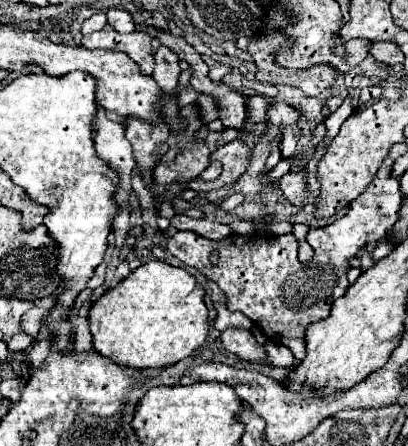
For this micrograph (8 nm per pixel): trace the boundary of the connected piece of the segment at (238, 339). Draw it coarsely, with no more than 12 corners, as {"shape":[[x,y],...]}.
{"shape":[[226,329],[222,343],[244,361],[266,363],[250,331]]}

